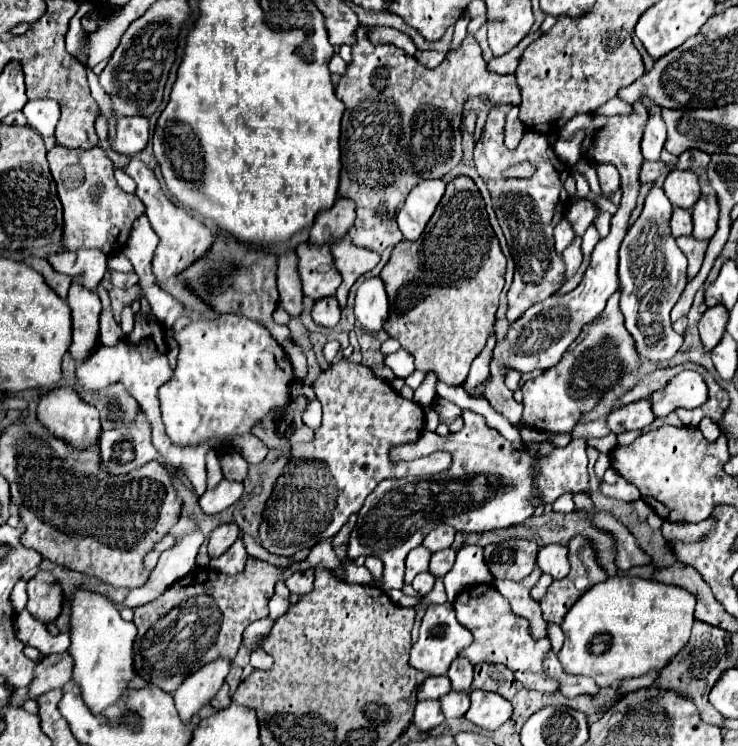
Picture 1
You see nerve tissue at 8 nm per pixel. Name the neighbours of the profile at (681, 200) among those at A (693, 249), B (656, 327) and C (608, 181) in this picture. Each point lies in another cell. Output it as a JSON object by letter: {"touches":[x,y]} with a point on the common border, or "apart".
{"A":"apart","B":{"touches":[667,197]},"C":"apart"}

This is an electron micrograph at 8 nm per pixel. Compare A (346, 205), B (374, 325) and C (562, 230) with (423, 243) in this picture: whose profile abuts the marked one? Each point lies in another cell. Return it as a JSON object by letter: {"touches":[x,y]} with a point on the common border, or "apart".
{"A":"apart","B":{"touches":[387,297]},"C":"apart"}

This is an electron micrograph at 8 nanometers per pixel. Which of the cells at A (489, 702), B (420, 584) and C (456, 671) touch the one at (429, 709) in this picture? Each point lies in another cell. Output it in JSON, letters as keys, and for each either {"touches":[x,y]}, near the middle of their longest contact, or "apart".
{"A":"apart","B":"apart","C":"apart"}

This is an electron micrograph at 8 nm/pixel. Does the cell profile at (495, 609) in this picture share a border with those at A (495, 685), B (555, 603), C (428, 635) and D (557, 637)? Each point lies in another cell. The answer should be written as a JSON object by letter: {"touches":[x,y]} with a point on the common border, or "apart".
{"A":{"touches":[505,665]},"B":"apart","C":{"touches":[465,627]},"D":{"touches":[549,643]}}

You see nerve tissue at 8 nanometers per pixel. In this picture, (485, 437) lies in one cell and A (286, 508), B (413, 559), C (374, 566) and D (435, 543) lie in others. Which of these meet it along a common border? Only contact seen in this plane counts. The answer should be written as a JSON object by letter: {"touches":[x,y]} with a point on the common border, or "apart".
{"A":{"touches":[410,460]},"B":{"touches":[405,561]},"C":{"touches":[382,565]},"D":{"touches":[436,527]}}

